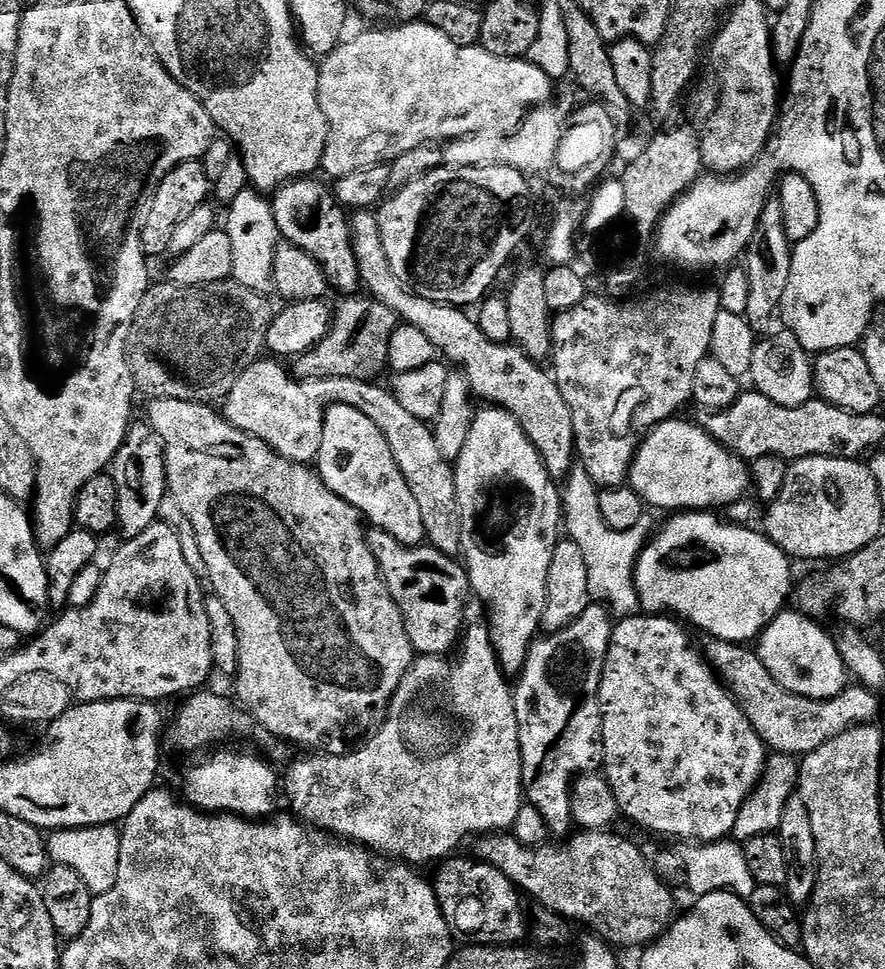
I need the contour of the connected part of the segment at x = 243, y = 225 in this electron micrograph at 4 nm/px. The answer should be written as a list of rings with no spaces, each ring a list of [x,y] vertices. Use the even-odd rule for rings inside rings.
[[[246,188],[227,207],[226,212],[228,216],[224,231],[230,238],[234,251],[231,275],[233,281],[263,296],[267,295],[268,291],[271,293],[274,288],[273,258],[280,244],[280,235],[274,222],[271,203],[255,189]]]

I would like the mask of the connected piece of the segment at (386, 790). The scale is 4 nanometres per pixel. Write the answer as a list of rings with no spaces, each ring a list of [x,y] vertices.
[[[483,623],[480,624],[474,625],[473,628],[471,625],[463,633],[462,643],[451,658],[417,655],[413,659],[410,670],[402,678],[396,693],[392,695],[392,703],[386,709],[388,717],[385,718],[384,725],[357,752],[352,752],[349,756],[308,756],[305,760],[296,760],[289,766],[288,773],[285,776],[283,773],[282,776],[282,792],[283,795],[284,792],[288,795],[288,804],[292,807],[290,812],[295,819],[313,829],[327,832],[345,842],[363,846],[381,857],[391,858],[409,866],[432,863],[435,865],[437,862],[443,862],[453,854],[459,853],[456,851],[471,836],[483,838],[489,834],[504,834],[513,827],[521,805],[526,800],[516,701],[513,689],[510,687],[509,677],[505,676],[504,671],[500,669],[500,663],[492,645],[491,631]]]

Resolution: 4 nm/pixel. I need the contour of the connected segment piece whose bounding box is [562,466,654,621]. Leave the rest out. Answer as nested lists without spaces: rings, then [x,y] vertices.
[[[573,467],[562,484],[562,520],[566,525],[567,539],[578,542],[578,546],[582,546],[582,554],[588,563],[591,599],[607,606],[613,621],[625,620],[641,611],[640,595],[636,592],[636,559],[640,557],[641,550],[644,549],[644,545],[653,535],[654,527],[652,528],[651,515],[645,514],[638,522],[638,526],[634,526],[625,532],[616,532],[602,518],[600,494],[601,489],[596,487],[596,483],[592,481],[590,474],[586,474],[586,470],[582,467]]]

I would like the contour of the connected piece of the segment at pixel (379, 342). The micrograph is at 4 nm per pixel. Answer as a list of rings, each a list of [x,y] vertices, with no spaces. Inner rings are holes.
[[[352,294],[334,308],[331,328],[312,349],[295,357],[290,371],[298,380],[305,382],[345,382],[353,376],[356,380],[368,380],[375,372],[385,370],[388,364],[391,336],[398,327],[395,310],[378,302]]]

